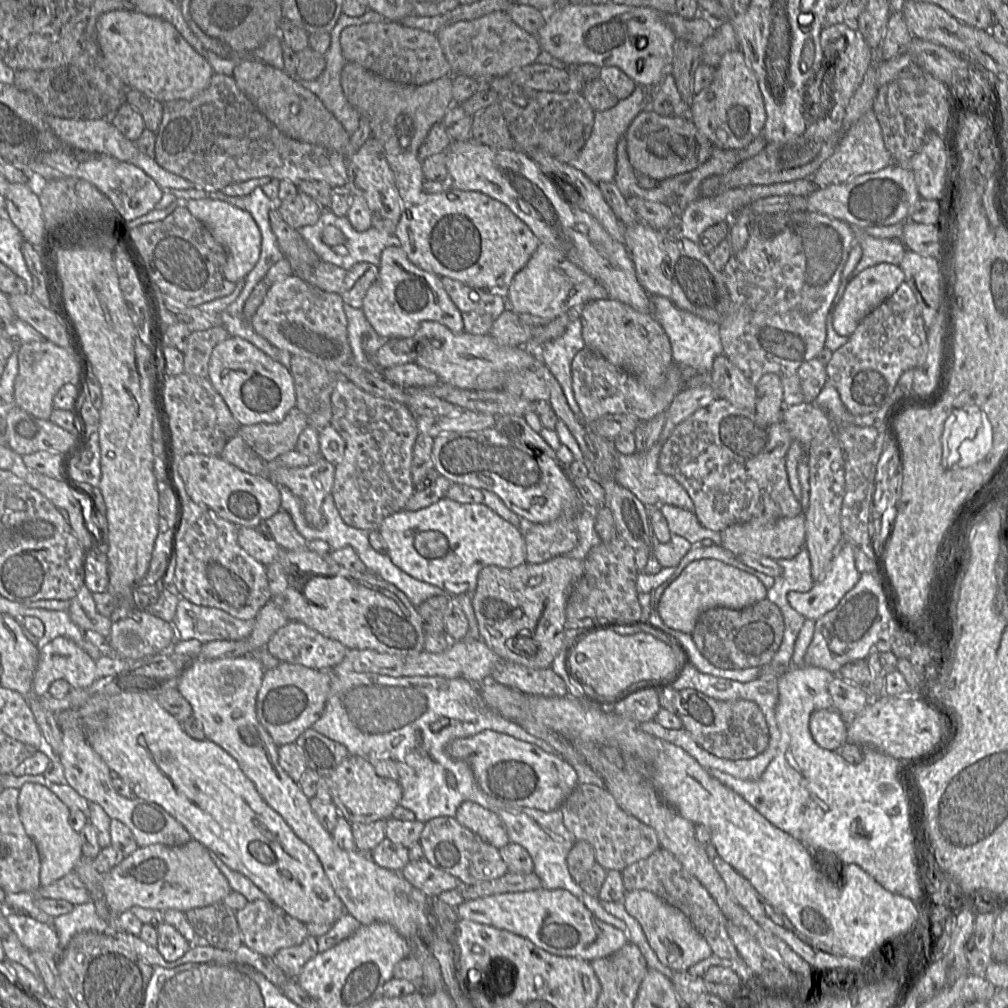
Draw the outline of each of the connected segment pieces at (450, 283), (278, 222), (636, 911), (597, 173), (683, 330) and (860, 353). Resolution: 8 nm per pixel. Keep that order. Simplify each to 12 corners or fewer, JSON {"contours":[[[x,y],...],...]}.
{"contours":[[[440,281],[466,333],[489,334],[508,307],[501,291]],[[277,207],[269,222],[292,274],[309,283],[320,258]],[[653,892],[622,902],[663,965],[713,953],[688,916]],[[650,89],[595,111],[583,148],[569,164],[595,184],[613,182],[617,144],[650,109]],[[650,295],[674,362],[709,374],[719,325]],[[903,281],[825,365],[853,415],[921,365],[927,329]]]}

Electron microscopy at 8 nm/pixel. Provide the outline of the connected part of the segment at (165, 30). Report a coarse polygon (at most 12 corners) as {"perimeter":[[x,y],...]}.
{"perimeter":[[114,10],[96,23],[110,69],[159,102],[214,70],[170,22]]}

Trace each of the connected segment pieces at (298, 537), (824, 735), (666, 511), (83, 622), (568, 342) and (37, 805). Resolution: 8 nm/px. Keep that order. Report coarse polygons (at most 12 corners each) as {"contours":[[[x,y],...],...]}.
{"contours":[[[278,511],[255,528],[284,550],[302,551],[308,541],[291,516]],[[834,708],[813,711],[815,742],[837,751],[847,741],[845,719]],[[668,504],[659,509],[670,532],[692,547],[702,539],[720,545],[720,532],[693,512]],[[86,585],[71,599],[70,619],[107,638],[110,618],[101,615]],[[571,317],[563,335],[544,343],[539,358],[560,384],[571,411],[581,410],[571,363],[583,348],[582,323]],[[25,783],[18,810],[40,855],[40,886],[82,856],[69,808],[47,787]]]}

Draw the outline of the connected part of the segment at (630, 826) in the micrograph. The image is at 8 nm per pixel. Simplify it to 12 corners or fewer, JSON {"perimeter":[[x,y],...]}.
{"perimeter":[[579,784],[558,809],[596,862],[622,871],[661,847],[604,787]]}

